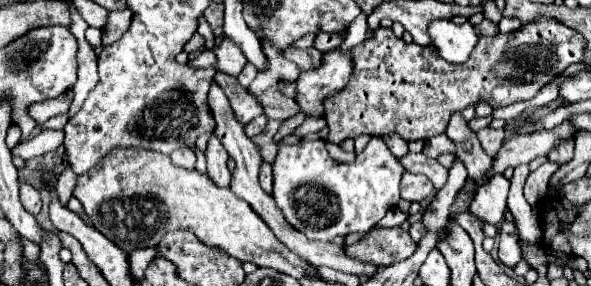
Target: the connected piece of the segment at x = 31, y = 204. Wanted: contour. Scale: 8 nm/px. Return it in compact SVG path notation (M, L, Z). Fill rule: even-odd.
M20 182L20 202L30 214L40 212L40 206L42 206L40 204L40 192L28 182Z

